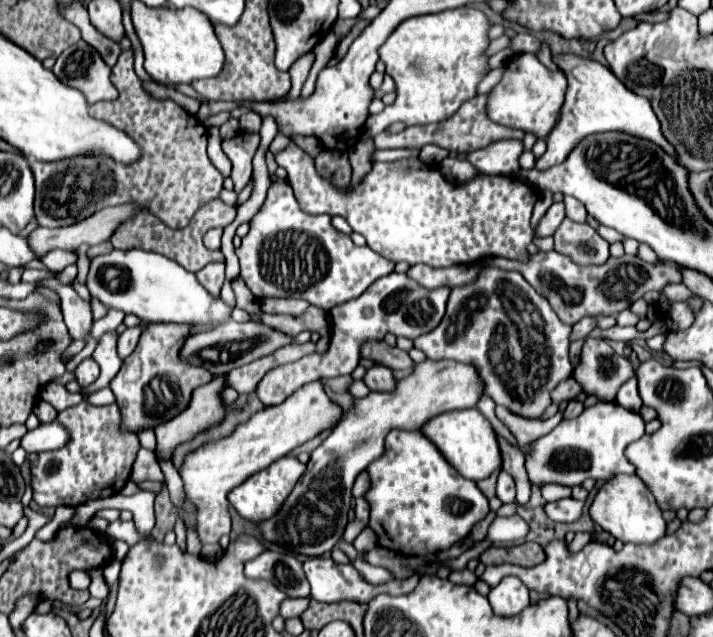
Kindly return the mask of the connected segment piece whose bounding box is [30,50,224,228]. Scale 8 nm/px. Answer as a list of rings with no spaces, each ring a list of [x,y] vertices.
[[[132,50],[120,54],[110,78],[120,92],[118,100],[96,102],[90,106],[90,114],[130,134],[144,152],[142,160],[132,166],[98,158],[78,158],[48,164],[30,162],[36,178],[34,214],[40,226],[58,228],[84,220],[106,206],[118,206],[134,200],[160,216],[160,220],[164,220],[170,228],[184,228],[206,202],[220,198],[222,192],[224,176],[214,168],[206,154],[208,130],[196,116],[188,114],[176,102],[160,102],[148,96],[134,72]]]

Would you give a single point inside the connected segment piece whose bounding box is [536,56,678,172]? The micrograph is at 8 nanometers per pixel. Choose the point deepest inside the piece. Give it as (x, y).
(596, 101)

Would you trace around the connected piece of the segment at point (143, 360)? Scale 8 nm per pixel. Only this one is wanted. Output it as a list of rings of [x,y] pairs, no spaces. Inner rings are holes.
[[[150,324],[146,326],[146,332],[142,332],[138,346],[134,348],[134,352],[124,360],[120,372],[112,378],[110,388],[116,396],[116,404],[122,412],[122,428],[124,430],[140,430],[140,428],[156,428],[158,424],[162,424],[162,420],[170,420],[170,416],[176,416],[178,412],[182,412],[182,408],[186,408],[186,404],[190,402],[190,394],[194,388],[198,388],[198,384],[206,384],[212,380],[212,374],[206,372],[204,368],[194,368],[190,364],[182,364],[182,360],[178,358],[178,348],[184,344],[184,340],[188,338],[188,328],[190,326],[180,326],[180,324]],[[154,378],[166,378],[166,384],[172,388],[172,398],[158,400],[154,404],[154,412],[146,410],[146,400],[148,400],[148,390]]]

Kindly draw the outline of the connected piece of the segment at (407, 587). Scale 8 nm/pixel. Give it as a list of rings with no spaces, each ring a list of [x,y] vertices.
[[[318,556],[318,558],[308,558],[304,562],[304,574],[312,586],[312,592],[310,596],[318,602],[340,602],[340,600],[354,600],[354,602],[360,602],[360,604],[366,604],[370,602],[374,596],[378,594],[406,594],[406,592],[412,592],[420,580],[418,574],[406,578],[406,580],[390,580],[382,586],[372,586],[368,584],[360,574],[358,570],[352,566],[352,564],[336,564],[330,556]]]

